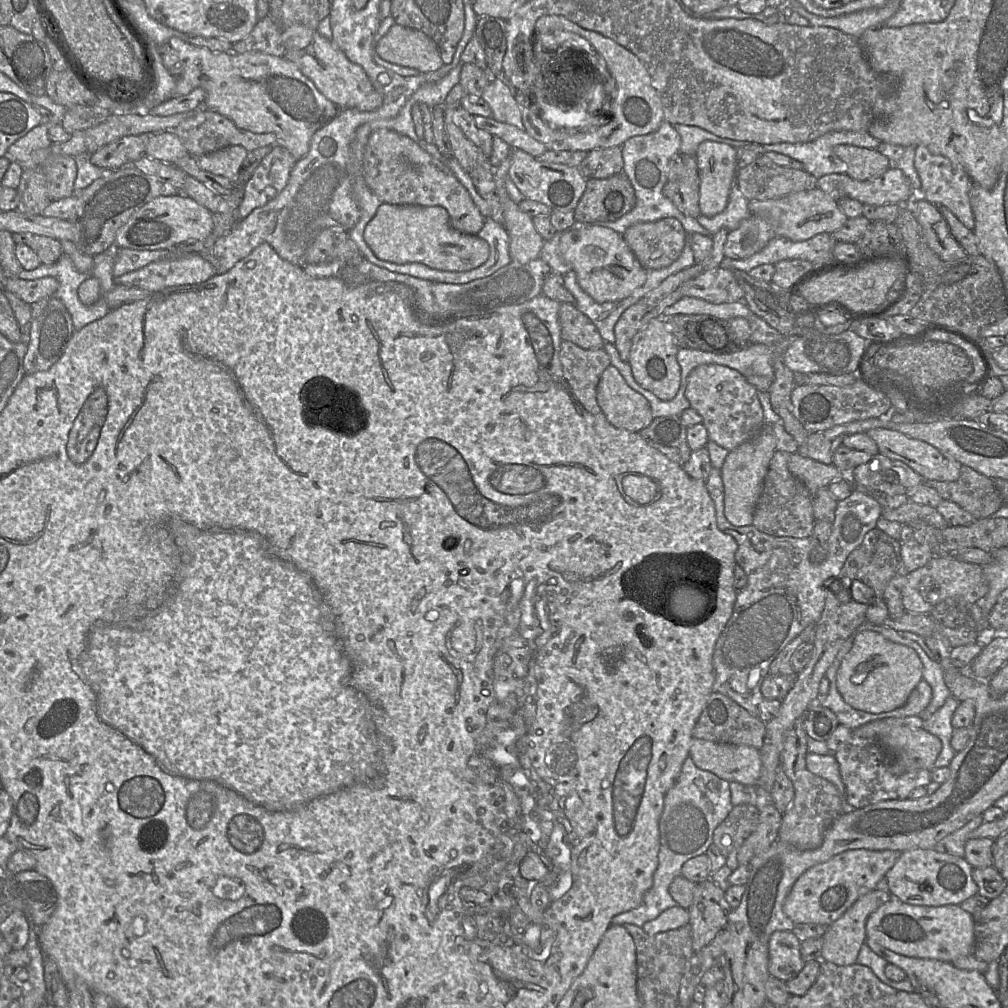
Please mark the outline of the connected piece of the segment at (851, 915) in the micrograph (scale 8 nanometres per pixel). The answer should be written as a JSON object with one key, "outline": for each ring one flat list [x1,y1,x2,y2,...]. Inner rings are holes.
{"outline":[[880,889,860,896,837,920,829,925,822,937,821,960,847,966,857,963,857,956,867,940,866,922,871,913,892,898]]}

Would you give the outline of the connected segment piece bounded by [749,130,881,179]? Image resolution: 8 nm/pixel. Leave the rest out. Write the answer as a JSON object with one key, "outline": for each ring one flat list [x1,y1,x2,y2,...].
{"outline":[[843,130,828,132,811,142,759,144,749,150,758,155,774,151,798,160,806,172,818,179,827,174,847,172,847,164,834,152,836,145,847,144,877,149,880,142,868,131]]}

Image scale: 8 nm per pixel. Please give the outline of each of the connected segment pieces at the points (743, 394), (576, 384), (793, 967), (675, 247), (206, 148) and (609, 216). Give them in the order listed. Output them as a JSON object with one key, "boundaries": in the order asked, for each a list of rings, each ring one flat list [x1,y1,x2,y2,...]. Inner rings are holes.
{"boundaries":[[[701,364,689,374,685,395,703,418,708,438,727,450,755,436,765,425,758,389,739,371,720,364]],[[562,340,560,361,564,377,577,399,588,412,600,413,597,388,602,373,611,364,608,353,603,348,584,349,571,341]],[[775,931,769,939,768,971,771,976,787,982,805,966,800,953,801,942,792,931]],[[667,217,633,224,622,236,640,265,656,270,670,266,679,258,687,235,678,219]],[[199,107,188,113,190,113,190,115,179,124,175,132,181,139,188,153,192,156,202,156,225,147,237,145,243,146,248,151,252,151,260,147,277,144,277,137,274,133,253,133,241,129,237,127,232,120,218,112]],[[623,173,603,179,587,179,586,187,574,209,576,222,616,221,636,205,636,195]]]}

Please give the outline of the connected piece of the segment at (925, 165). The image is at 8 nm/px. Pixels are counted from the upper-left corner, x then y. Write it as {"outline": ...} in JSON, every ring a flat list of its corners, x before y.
{"outline":[[924,145,916,146,914,164,921,181,919,195,937,206,947,207,967,228,974,230,975,217,969,199,973,181,967,172,946,156,930,152]]}

